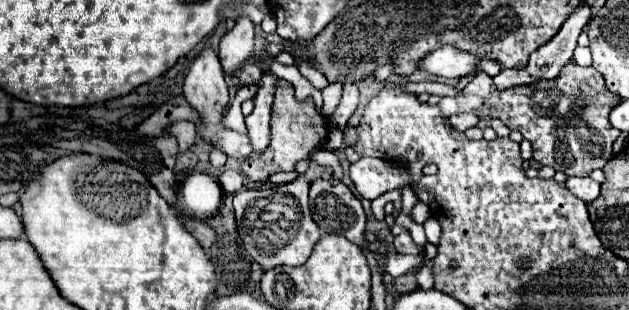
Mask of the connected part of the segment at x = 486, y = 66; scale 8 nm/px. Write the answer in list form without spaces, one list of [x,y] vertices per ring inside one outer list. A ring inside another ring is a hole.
[[[442,45],[436,51],[430,51],[426,57],[418,61],[418,69],[440,75],[440,77],[462,77],[470,71],[486,71],[490,77],[500,73],[500,65],[492,59],[476,59],[474,55],[454,47],[454,45]]]

